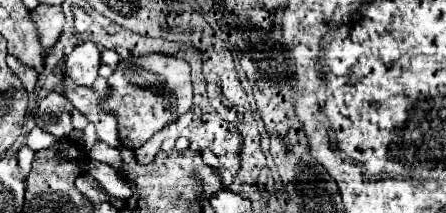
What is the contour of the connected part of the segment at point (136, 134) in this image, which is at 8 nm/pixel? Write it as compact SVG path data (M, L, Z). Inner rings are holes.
M167 54L123 58L107 82L111 92L103 100L103 108L117 116L119 142L129 150L143 146L155 132L187 114L193 104L189 64Z

